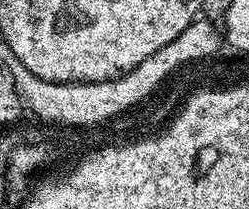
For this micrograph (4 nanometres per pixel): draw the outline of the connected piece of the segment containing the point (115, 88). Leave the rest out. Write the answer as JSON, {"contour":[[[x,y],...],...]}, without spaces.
{"contour":[[[195,19],[193,29],[189,29],[189,32],[185,33],[179,41],[169,45],[164,52],[155,51],[155,55],[143,59],[139,67],[120,77],[114,77],[112,81],[58,85],[53,81],[39,79],[25,69],[20,70],[18,81],[26,97],[32,101],[34,109],[45,117],[65,121],[96,121],[100,117],[108,117],[110,113],[115,113],[132,101],[137,101],[137,98],[152,89],[153,85],[160,81],[161,76],[173,68],[173,65],[177,65],[178,61],[185,61],[185,58],[199,57],[206,53],[216,58],[220,54],[221,47],[223,48],[222,30],[215,25],[204,25],[201,19]]]}

